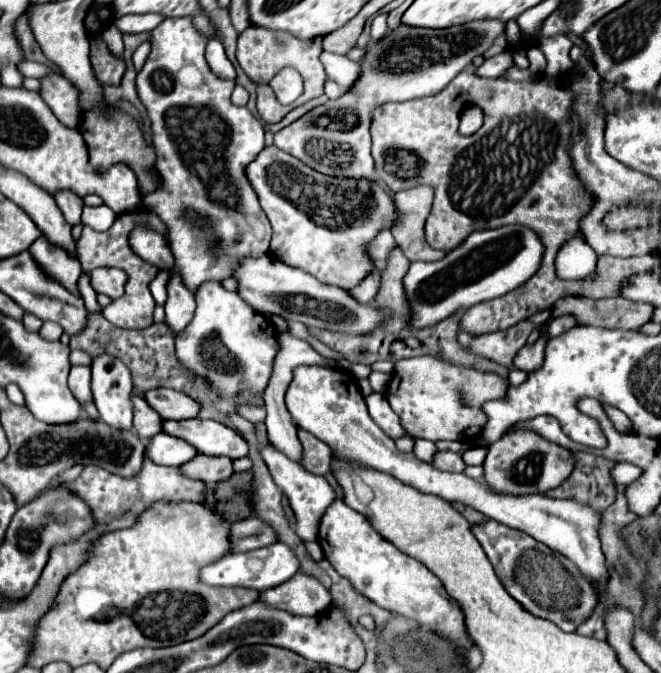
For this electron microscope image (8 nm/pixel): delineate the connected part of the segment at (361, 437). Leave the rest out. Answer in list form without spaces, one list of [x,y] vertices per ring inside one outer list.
[[[298,367],[286,391],[286,407],[294,423],[310,431],[328,447],[332,447],[332,453],[336,457],[362,463],[364,467],[374,467],[378,471],[386,471],[422,493],[440,495],[446,501],[468,505],[484,513],[486,517],[504,523],[512,529],[524,531],[530,537],[548,545],[550,549],[566,555],[578,565],[578,569],[586,577],[592,577],[594,581],[606,579],[606,557],[600,549],[598,535],[602,525],[600,511],[594,511],[590,505],[584,505],[574,499],[552,499],[546,495],[502,495],[484,481],[474,481],[464,473],[438,471],[436,467],[416,459],[414,453],[398,451],[394,439],[390,439],[370,417],[358,381],[354,381],[356,377],[342,367]]]

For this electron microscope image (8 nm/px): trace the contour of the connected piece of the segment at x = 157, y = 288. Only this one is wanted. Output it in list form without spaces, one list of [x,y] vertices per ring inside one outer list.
[[[160,269],[158,275],[150,283],[150,293],[152,293],[152,297],[154,297],[154,301],[158,305],[166,303],[166,283],[168,283],[168,279],[170,279],[170,271],[168,269]]]

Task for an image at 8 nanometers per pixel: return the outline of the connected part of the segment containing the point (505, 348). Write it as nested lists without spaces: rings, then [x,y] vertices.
[[[520,321],[520,323],[512,325],[506,331],[494,331],[494,333],[473,338],[469,334],[460,331],[458,341],[467,349],[478,351],[480,355],[486,355],[488,359],[510,367],[510,361],[526,345],[526,339],[534,329],[536,329],[536,325],[532,325],[528,321]]]

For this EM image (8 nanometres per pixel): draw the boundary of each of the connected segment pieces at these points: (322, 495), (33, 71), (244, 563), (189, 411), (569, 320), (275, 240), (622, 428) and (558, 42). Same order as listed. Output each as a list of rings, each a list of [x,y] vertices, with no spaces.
[[[258,443],[258,451],[266,463],[266,467],[270,469],[270,475],[274,479],[274,483],[282,489],[282,493],[288,495],[290,507],[296,513],[296,533],[304,539],[304,541],[316,541],[318,539],[318,525],[322,515],[326,513],[326,509],[332,505],[334,501],[334,489],[328,485],[328,481],[324,477],[312,475],[308,473],[300,463],[288,459],[284,453],[280,453],[272,443]]]
[[[24,61],[24,65],[20,67],[20,71],[26,77],[34,77],[34,79],[42,79],[46,73],[54,73],[52,67],[44,65],[44,63],[36,63],[36,61]]]
[[[274,543],[272,547],[262,547],[248,553],[230,553],[216,563],[210,563],[202,569],[200,579],[208,585],[226,585],[226,587],[250,587],[258,591],[266,591],[288,581],[300,569],[300,561],[294,551],[284,543]]]
[[[174,389],[146,391],[146,401],[162,415],[162,419],[194,419],[200,413],[200,403]]]
[[[560,315],[560,317],[550,321],[548,337],[558,337],[558,333],[564,333],[564,331],[572,329],[574,325],[576,325],[576,317],[574,315]]]
[[[274,145],[262,149],[246,175],[272,225],[270,255],[274,259],[346,289],[360,285],[374,271],[368,245],[380,231],[392,229],[400,217],[378,179],[322,175]]]
[[[602,405],[607,416],[615,426],[615,428],[621,433],[628,433],[632,430],[632,424],[628,417],[619,409],[615,407]]]
[[[554,35],[542,39],[542,51],[548,59],[548,75],[562,75],[572,69],[572,59],[569,52],[573,43],[566,35]]]

